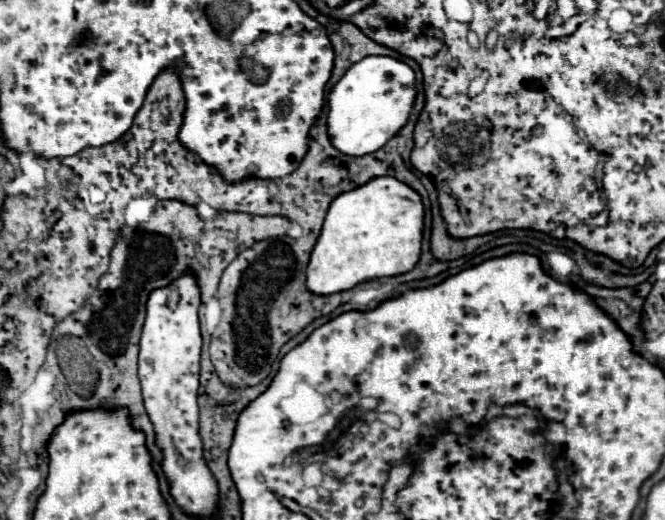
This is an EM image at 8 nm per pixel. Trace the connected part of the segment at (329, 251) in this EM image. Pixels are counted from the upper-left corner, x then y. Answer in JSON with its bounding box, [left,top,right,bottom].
[306,178,424,296]

